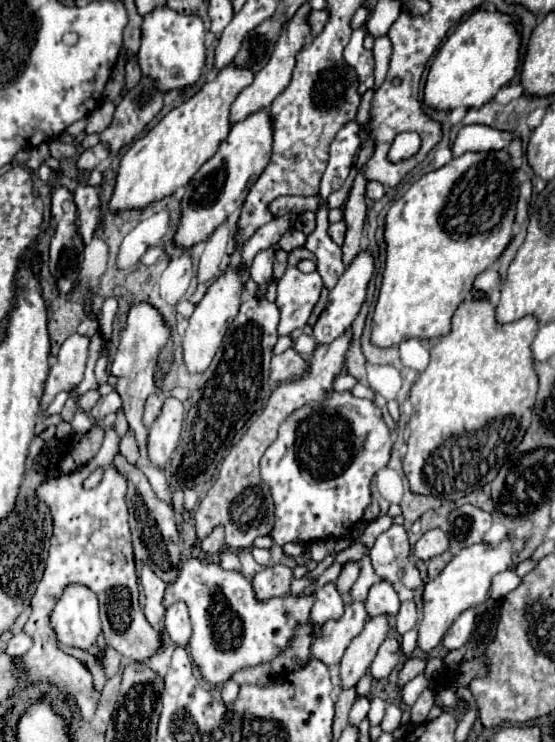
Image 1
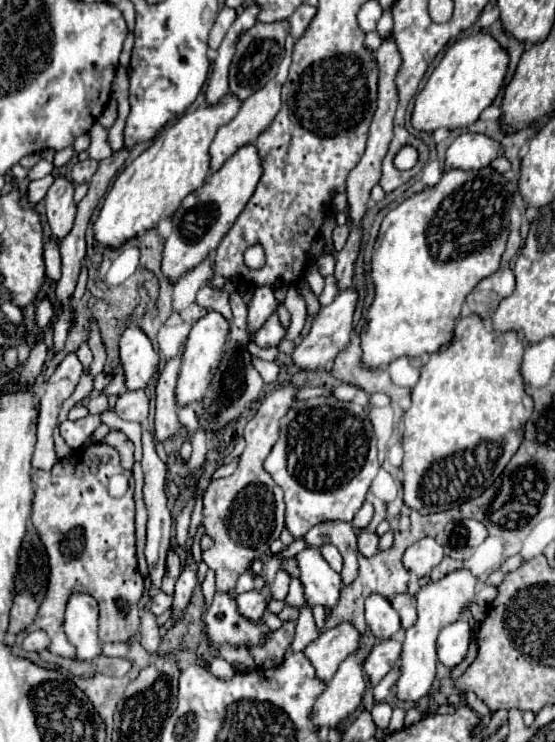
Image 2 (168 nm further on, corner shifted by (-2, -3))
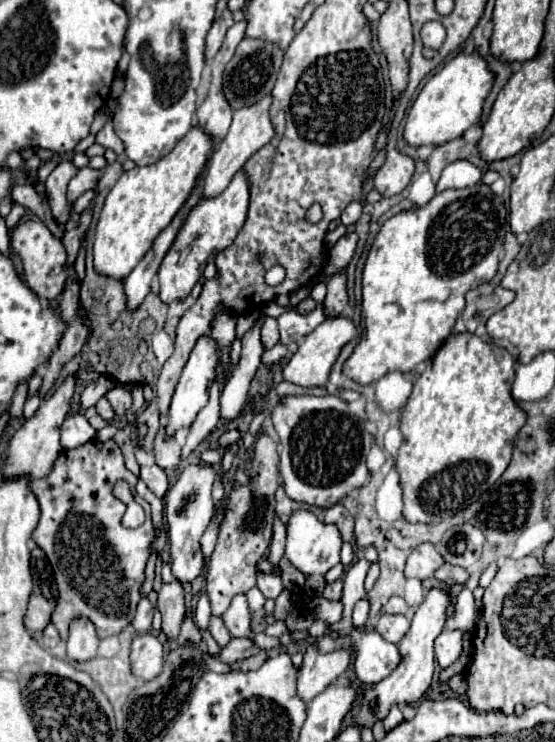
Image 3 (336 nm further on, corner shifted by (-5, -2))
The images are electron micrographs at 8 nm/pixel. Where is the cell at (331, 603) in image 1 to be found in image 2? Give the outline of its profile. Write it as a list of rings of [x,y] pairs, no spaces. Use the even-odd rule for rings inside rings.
[[[305,547],[295,559],[301,569],[301,583],[305,587],[307,603],[311,607],[321,605],[323,609],[335,609],[343,589],[339,573],[335,573],[321,557],[319,549],[313,547]]]

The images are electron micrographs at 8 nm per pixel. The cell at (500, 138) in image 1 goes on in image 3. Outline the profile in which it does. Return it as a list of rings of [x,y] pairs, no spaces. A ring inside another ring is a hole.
[[[452,162],[452,166],[446,166],[438,184],[436,184],[436,192],[444,192],[448,188],[468,188],[478,184],[482,178],[482,172],[472,166],[470,162]]]

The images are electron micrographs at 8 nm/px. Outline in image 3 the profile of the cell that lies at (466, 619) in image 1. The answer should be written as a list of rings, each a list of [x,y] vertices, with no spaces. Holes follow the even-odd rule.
[[[442,630],[436,638],[436,662],[442,668],[448,668],[460,658],[462,652],[462,632],[460,630]]]

